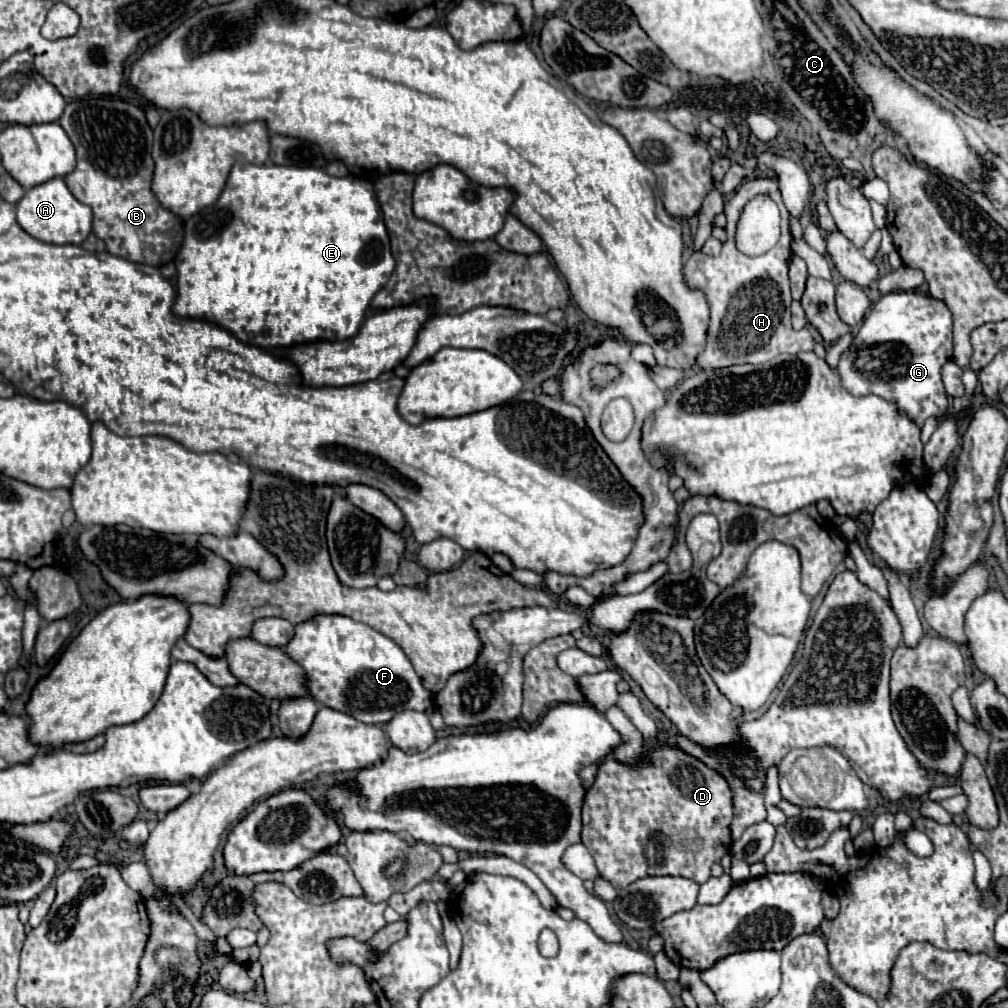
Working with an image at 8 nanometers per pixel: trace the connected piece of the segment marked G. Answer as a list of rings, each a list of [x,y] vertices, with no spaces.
[[[892,292],[882,296],[866,314],[852,346],[840,358],[838,374],[850,394],[876,394],[894,400],[902,414],[922,426],[926,418],[940,418],[948,408],[940,368],[950,358],[952,314],[946,304],[918,292]]]

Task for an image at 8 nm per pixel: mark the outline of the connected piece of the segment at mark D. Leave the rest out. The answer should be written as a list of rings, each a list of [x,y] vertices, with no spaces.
[[[656,748],[648,764],[626,766],[604,762],[596,782],[586,790],[582,806],[582,842],[588,846],[598,872],[616,888],[626,888],[646,876],[682,876],[696,884],[710,878],[712,864],[720,862],[728,852],[732,822],[732,794],[728,782],[716,770],[710,770],[700,760],[684,754],[678,748]]]

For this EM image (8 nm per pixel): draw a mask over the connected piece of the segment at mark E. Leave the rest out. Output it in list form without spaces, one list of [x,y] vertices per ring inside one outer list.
[[[240,162],[232,166],[224,192],[220,194],[216,204],[204,208],[202,212],[194,214],[192,218],[184,222],[184,242],[174,262],[178,268],[178,298],[172,306],[172,312],[176,316],[220,324],[232,334],[236,334],[240,342],[248,342],[250,346],[260,346],[264,350],[290,348],[296,344],[308,344],[308,342],[320,342],[320,340],[336,342],[336,340],[352,338],[364,320],[370,300],[388,282],[396,264],[390,252],[388,232],[384,226],[384,218],[380,214],[380,206],[376,202],[372,184],[358,180],[354,176],[336,178],[336,176],[330,176],[326,170],[312,168],[312,166],[278,166],[278,164],[254,166],[254,164],[240,164]]]

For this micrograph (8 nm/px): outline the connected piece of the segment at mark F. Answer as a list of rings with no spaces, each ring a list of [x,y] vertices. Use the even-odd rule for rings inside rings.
[[[310,618],[296,626],[296,634],[284,650],[308,674],[308,688],[314,698],[360,722],[382,724],[402,710],[426,712],[432,706],[432,692],[424,688],[404,650],[392,638],[352,618]]]

